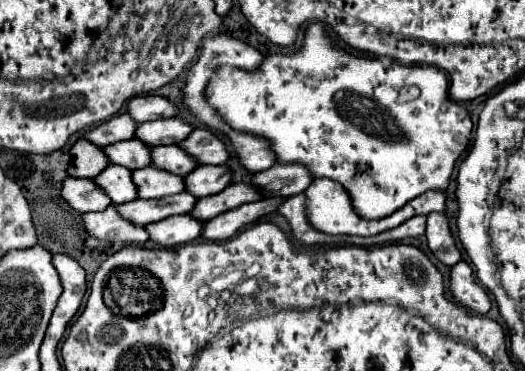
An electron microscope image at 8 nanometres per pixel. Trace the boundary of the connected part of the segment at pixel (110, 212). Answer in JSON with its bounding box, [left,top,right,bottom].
[84,205,150,245]

